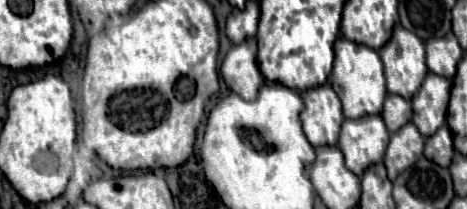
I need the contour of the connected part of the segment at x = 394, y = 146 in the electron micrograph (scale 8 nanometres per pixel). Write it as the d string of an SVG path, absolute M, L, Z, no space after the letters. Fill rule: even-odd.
M408 123L404 129L398 129L390 135L388 149L384 153L384 165L388 171L388 179L394 181L398 173L412 167L420 157L424 149L424 137L416 129L416 125Z

